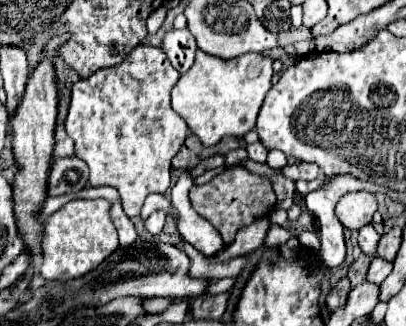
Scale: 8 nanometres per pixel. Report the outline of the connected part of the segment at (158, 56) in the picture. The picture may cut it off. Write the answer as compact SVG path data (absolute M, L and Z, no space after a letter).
M141 44L125 54L125 60L121 64L101 68L89 78L73 84L65 130L75 142L75 156L85 160L89 166L91 186L113 186L119 192L123 210L129 218L139 216L143 200L149 194L163 194L171 184L171 158L181 150L189 132L185 120L171 108L169 100L171 88L179 76L181 74L171 66L161 48Z

